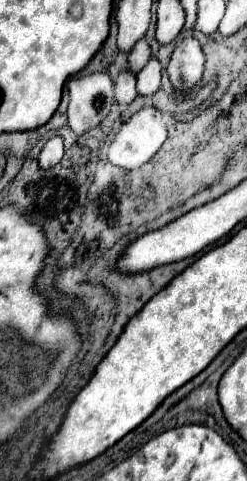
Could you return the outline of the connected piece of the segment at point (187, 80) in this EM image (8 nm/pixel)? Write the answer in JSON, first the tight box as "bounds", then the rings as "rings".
{"bounds":[167,35,205,91],"rings":[[[185,35],[181,41],[175,43],[171,61],[167,65],[167,75],[175,89],[189,91],[197,85],[203,73],[205,55],[201,51],[201,45],[195,37]]]}

